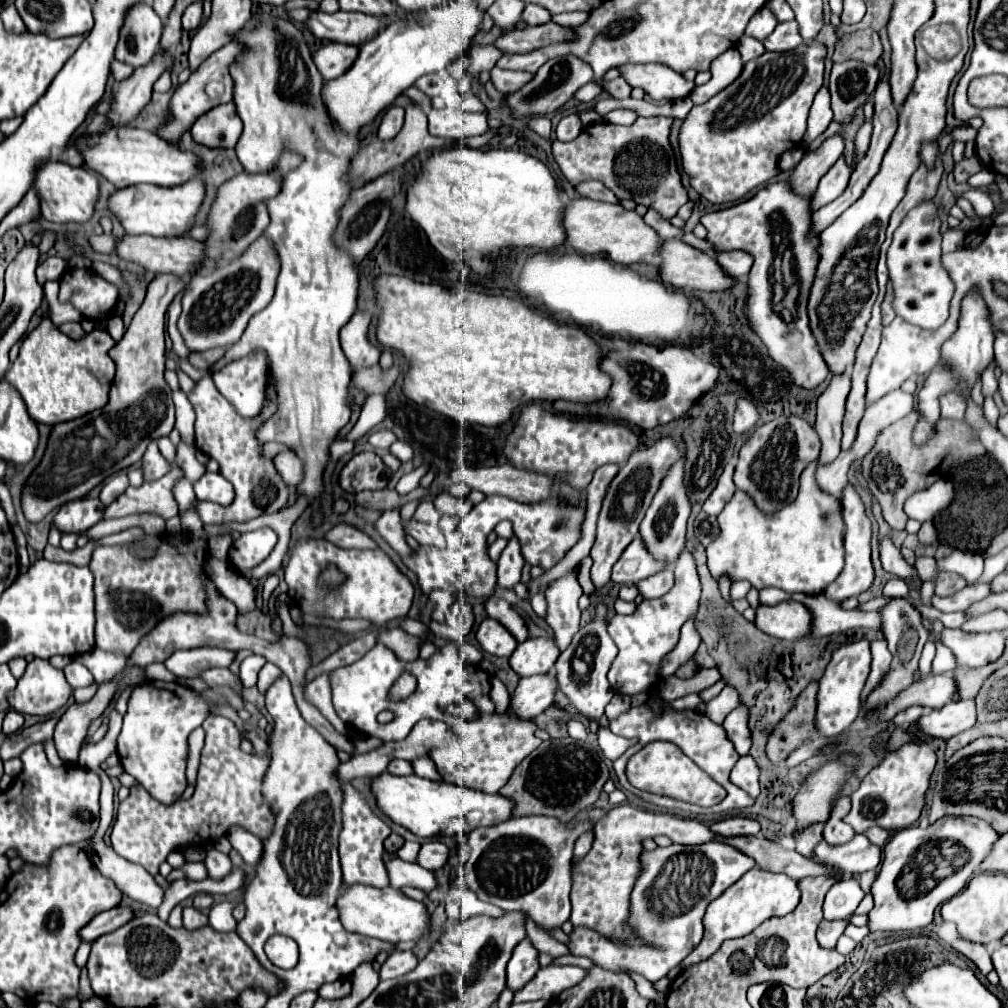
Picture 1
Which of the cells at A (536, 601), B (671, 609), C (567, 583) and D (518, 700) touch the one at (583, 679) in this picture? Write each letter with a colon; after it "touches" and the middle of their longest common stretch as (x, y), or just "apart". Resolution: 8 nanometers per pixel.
A: apart
B: touches (615, 655)
C: touches (570, 640)
D: touches (556, 680)

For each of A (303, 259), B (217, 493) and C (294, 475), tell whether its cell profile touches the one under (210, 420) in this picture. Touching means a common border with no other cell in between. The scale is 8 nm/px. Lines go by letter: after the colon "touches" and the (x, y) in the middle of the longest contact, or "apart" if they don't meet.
A: touches (271, 415)
B: touches (233, 490)
C: touches (279, 474)

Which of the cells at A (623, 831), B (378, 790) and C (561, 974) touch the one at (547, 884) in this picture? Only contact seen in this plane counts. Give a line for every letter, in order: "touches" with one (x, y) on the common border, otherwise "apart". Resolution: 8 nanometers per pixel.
A: touches (570, 890)
B: touches (488, 825)
C: apart

